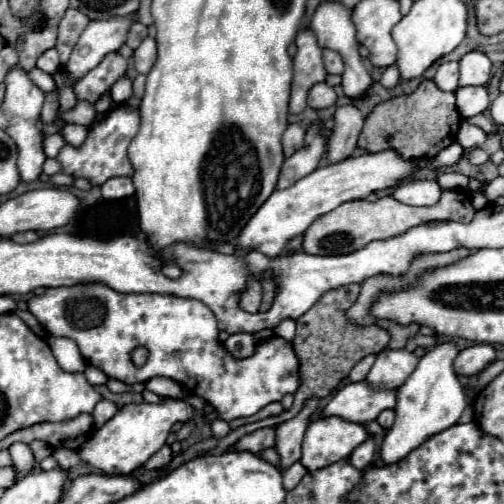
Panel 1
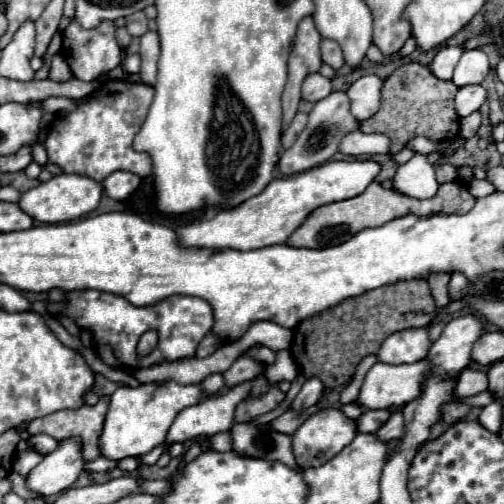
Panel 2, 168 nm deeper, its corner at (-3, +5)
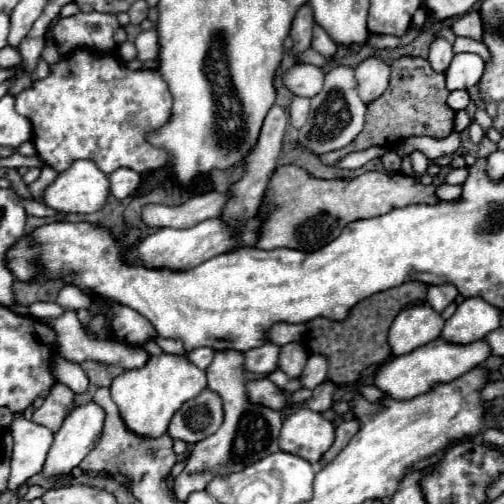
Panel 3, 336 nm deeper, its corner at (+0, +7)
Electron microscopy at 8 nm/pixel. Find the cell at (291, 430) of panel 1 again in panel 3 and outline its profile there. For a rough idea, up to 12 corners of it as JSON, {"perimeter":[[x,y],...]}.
{"perimeter":[[311,354],[301,374],[313,390],[327,376],[327,356]]}

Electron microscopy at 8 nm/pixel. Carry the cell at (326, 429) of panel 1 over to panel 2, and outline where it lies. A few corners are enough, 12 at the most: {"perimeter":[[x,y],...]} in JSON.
{"perimeter":[[336,408],[318,410],[292,436],[300,468],[322,466],[358,434]]}

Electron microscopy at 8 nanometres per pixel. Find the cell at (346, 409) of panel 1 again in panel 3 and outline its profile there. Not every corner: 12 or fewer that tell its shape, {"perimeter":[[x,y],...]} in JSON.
{"perimeter":[[437,338],[379,368],[375,386],[409,400],[491,356],[485,340]]}

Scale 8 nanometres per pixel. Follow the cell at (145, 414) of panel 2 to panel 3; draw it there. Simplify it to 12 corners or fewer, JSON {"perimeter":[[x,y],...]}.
{"perimeter":[[181,354],[151,356],[111,382],[129,430],[161,436],[207,388]]}

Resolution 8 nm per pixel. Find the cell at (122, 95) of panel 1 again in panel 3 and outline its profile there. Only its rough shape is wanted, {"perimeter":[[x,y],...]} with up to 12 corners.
{"perimeter":[[145,30],[135,46],[139,60],[155,60],[159,54],[157,30]]}

